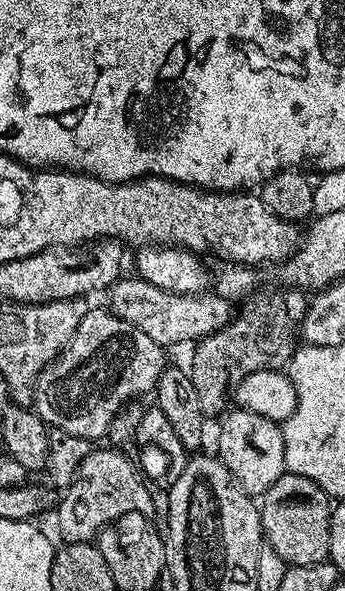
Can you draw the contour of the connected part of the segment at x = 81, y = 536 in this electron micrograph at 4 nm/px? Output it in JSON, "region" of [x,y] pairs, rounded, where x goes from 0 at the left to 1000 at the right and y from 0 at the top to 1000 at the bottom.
{"region":[[[301,760],[264,761],[177,836],[177,851],[165,856],[165,897],[188,909],[191,919],[270,917],[296,890],[359,870],[403,866],[417,876],[446,875],[446,831],[432,831],[409,817],[394,792],[362,777],[371,773],[354,763]]]}

